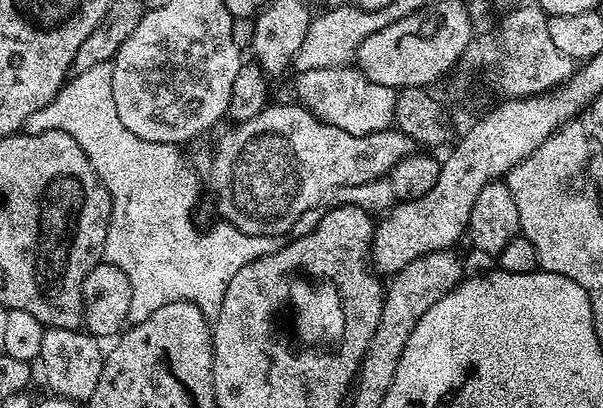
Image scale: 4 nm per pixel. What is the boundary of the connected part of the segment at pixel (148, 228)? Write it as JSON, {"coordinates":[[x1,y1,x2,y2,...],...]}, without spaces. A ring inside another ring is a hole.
{"coordinates":[[99,63,88,71,73,74,52,99,52,103,48,103,48,107,40,107,40,111,28,115,28,119,30,125,38,125,42,132,55,129,72,135,72,139,80,143,80,151,88,155,88,163,92,163,96,175,108,191,110,226,104,257,109,264,120,267,120,271,128,275,128,283,132,283,132,307,128,307,126,316,130,325,148,319,152,311,173,301,187,301,200,307,207,319,218,317,220,303,224,303,224,291,228,291,232,275,236,275,240,267,252,263,257,257,263,257,280,248,277,237,253,237,225,223,217,223,207,233,201,233,194,226,190,212,194,209,194,184,197,181,199,184,199,174,197,177,178,158,179,146,148,143,132,135,132,131,128,131,128,127,120,123,120,115,116,112,116,103,112,99,111,63]]}

